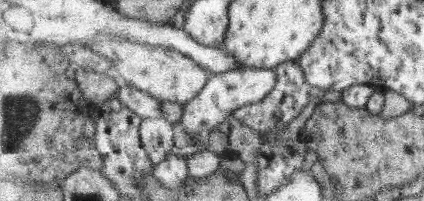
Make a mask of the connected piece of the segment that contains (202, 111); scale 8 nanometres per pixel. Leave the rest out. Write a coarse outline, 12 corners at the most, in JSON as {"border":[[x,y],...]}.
{"border":[[269,69],[210,75],[180,125],[203,139],[277,86]]}

